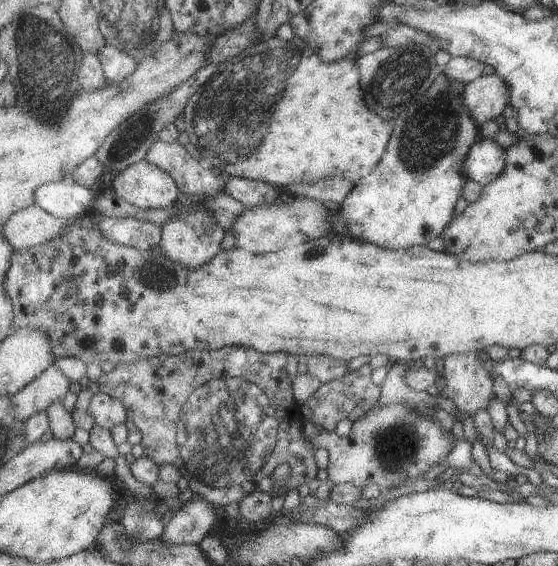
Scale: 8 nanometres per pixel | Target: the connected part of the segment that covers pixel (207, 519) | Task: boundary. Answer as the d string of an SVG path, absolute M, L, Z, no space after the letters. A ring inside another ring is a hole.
M195 495L172 517L161 538L164 543L200 543L215 526L217 508L204 497Z

